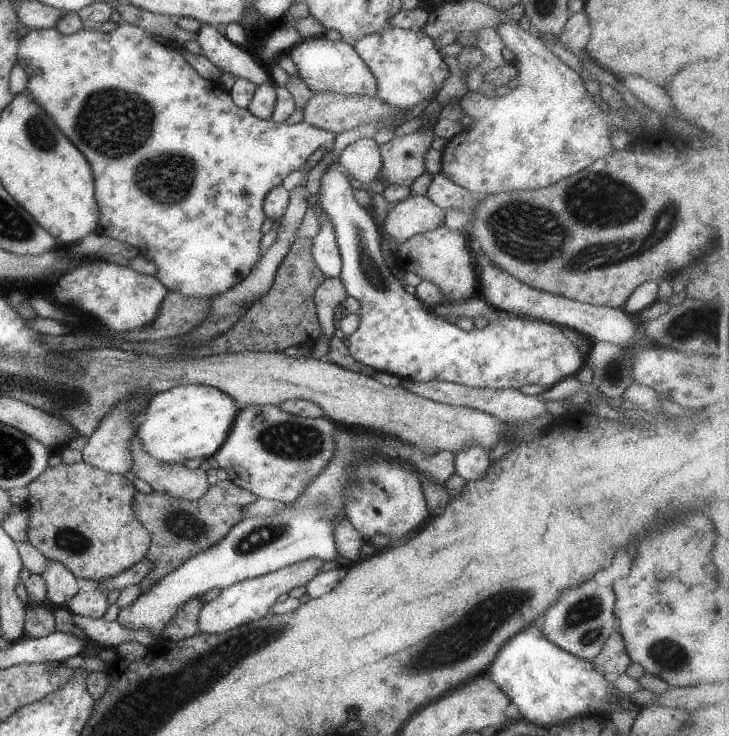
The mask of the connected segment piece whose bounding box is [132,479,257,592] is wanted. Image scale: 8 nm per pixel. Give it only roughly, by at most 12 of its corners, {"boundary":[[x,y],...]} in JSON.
{"boundary":[[228,479],[191,501],[136,490],[151,534],[142,592],[220,542],[255,494]]}

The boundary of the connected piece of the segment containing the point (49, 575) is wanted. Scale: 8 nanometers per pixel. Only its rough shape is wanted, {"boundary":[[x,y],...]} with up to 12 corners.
{"boundary":[[48,560],[41,576],[47,604],[66,608],[81,590],[76,576]]}

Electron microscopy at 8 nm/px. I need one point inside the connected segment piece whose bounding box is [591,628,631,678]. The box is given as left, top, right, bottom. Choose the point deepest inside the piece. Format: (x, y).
(613, 660)

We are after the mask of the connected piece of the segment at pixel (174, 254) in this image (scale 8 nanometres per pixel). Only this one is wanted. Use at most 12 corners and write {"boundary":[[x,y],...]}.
{"boundary":[[121,23],[29,29],[95,232],[210,298],[337,135],[256,118]]}

